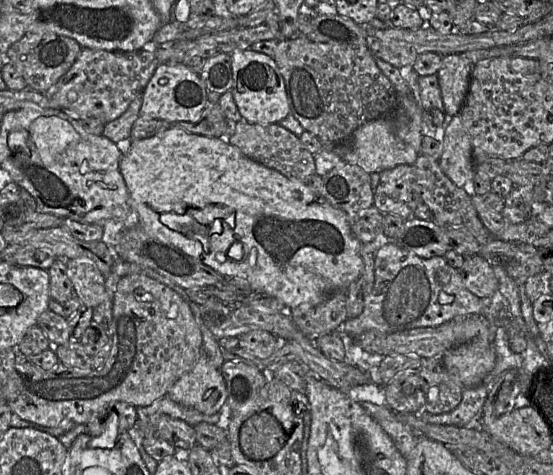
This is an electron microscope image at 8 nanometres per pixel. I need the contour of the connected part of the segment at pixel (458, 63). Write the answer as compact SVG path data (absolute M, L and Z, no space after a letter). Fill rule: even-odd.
M452 54L442 58L441 67L436 75L447 116L459 114L467 96L473 66L463 54Z

